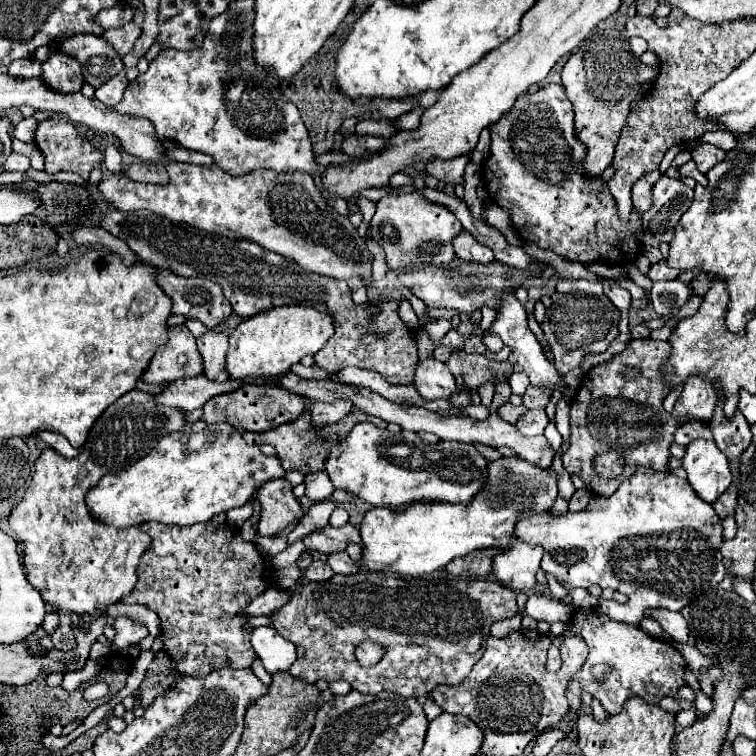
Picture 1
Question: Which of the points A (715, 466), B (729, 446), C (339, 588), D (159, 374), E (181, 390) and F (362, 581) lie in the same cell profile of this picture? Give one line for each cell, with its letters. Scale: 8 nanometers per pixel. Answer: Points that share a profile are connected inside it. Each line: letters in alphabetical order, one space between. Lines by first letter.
A
B
C F
D
E

